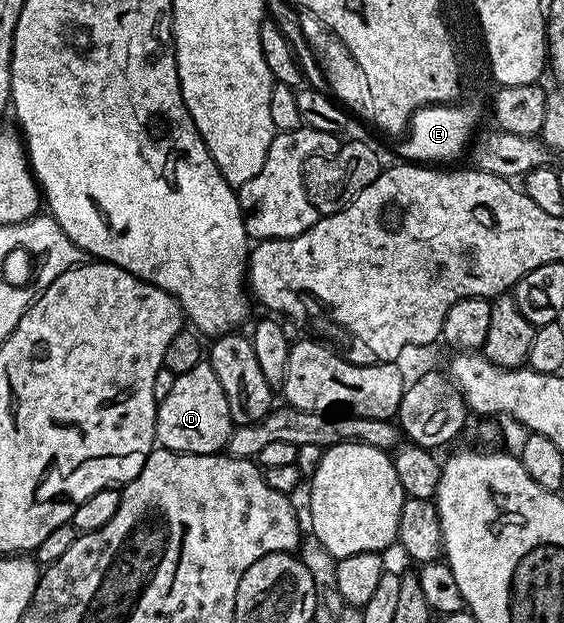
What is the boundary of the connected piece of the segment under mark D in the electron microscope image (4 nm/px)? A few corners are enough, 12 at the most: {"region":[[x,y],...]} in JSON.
{"region":[[210,363],[175,377],[155,410],[162,447],[219,454],[233,431]]}

